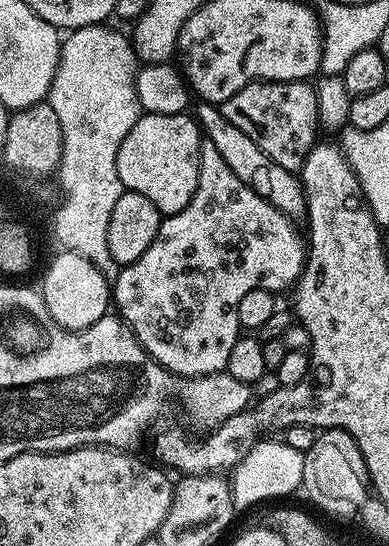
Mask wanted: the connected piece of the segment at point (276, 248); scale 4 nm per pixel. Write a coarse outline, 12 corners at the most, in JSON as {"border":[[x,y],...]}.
{"border":[[214,142],[121,267],[115,311],[169,373],[223,372],[238,302],[304,269],[289,217]]}

